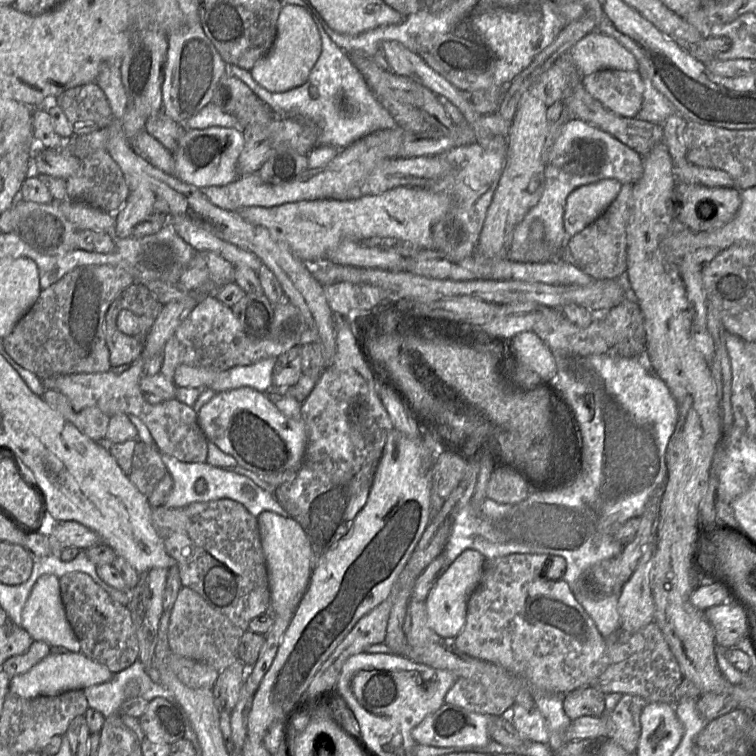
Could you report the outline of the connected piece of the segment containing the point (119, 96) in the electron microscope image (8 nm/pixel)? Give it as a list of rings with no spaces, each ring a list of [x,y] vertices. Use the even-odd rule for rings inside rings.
[[[115,61],[103,63],[95,83],[105,93],[114,118],[116,120],[123,118],[126,112],[127,97],[123,88],[119,63]]]

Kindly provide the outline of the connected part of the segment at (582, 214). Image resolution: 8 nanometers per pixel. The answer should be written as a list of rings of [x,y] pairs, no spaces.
[[[615,179],[599,180],[573,190],[566,201],[564,229],[572,237],[595,222],[617,197],[621,183]]]

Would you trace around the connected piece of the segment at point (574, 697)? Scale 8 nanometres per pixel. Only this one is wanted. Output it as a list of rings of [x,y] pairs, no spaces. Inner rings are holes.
[[[584,686],[563,695],[563,708],[566,715],[575,720],[583,716],[605,717],[605,696],[592,686]]]

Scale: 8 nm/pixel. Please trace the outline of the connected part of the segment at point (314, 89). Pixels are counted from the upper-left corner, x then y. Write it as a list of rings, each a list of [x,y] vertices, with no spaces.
[[[311,15],[321,36],[322,51],[303,85],[285,92],[270,92],[253,78],[249,70],[237,65],[227,65],[230,73],[249,86],[279,118],[293,118],[315,124],[320,130],[317,146],[345,148],[371,133],[398,127],[391,113],[373,94],[349,54],[331,39],[317,16]]]

